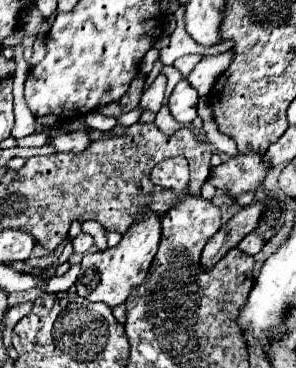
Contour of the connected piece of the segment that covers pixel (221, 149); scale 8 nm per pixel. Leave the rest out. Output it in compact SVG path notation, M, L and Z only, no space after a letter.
M201 98L201 100L199 100L199 116L203 118L203 130L205 130L205 134L207 134L207 140L213 144L213 148L215 148L219 154L237 156L239 150L237 150L235 140L231 140L229 136L221 134L221 132L217 130L217 126L213 124L213 116L211 116L211 112L209 112L207 98Z

